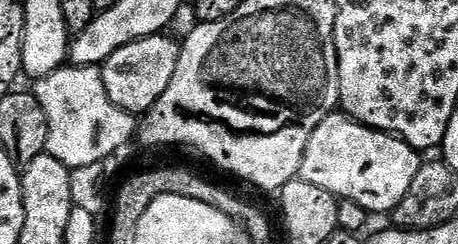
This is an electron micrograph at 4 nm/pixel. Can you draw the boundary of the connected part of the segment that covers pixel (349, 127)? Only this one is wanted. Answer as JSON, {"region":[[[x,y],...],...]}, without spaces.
{"region":[[[333,113],[314,129],[302,157],[299,178],[326,189],[341,201],[354,201],[369,213],[391,213],[410,193],[410,185],[422,166],[422,158],[412,147],[411,142],[363,127],[343,113]]]}

